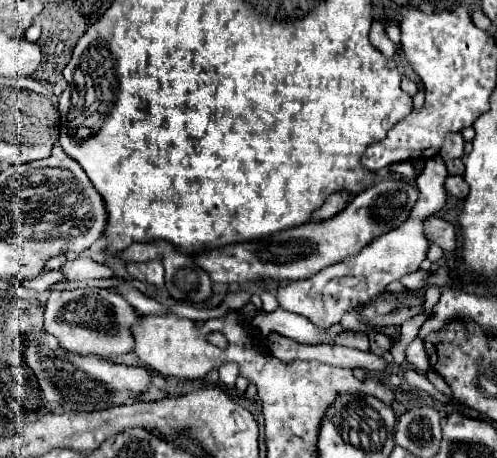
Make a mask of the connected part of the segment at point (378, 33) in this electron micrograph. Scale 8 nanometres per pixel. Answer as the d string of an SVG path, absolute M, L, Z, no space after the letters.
M379 21L373 23L371 33L369 33L369 39L371 39L371 43L373 43L385 57L391 59L391 57L395 55L397 45L387 37L387 33L385 33L385 25L383 25L383 23L379 23Z

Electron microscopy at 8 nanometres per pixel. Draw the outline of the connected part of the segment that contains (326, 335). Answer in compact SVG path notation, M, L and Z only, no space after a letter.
M277 309L273 313L259 313L259 319L253 319L249 325L253 325L261 335L267 335L271 331L285 335L297 343L303 345L325 345L325 343L333 343L333 339L341 333L345 333L347 329L343 327L333 327L333 329L319 329L315 325L311 325L311 321L307 321L301 315Z

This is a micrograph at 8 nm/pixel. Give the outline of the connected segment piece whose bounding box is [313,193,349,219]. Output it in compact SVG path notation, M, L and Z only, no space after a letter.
M335 193L335 195L331 195L331 197L325 201L325 205L323 205L321 209L317 209L317 211L313 213L313 219L329 219L329 217L333 217L335 213L339 213L347 203L349 203L349 195L347 195L347 193Z

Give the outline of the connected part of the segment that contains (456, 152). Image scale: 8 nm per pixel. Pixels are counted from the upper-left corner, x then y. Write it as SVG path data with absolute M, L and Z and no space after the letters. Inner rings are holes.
M453 133L445 139L443 143L443 149L439 151L439 155L443 157L443 161L451 161L451 159L457 159L457 157L463 157L463 147L465 147L465 141L461 137L461 133Z

